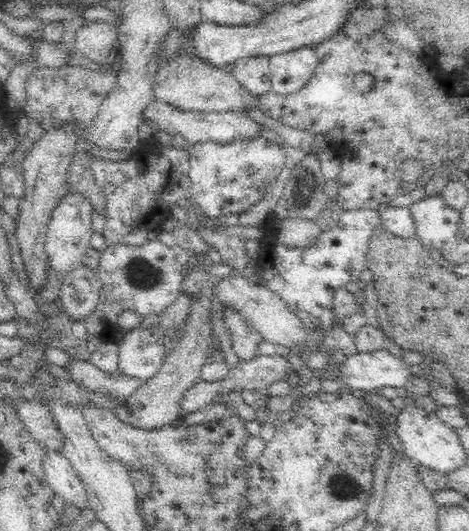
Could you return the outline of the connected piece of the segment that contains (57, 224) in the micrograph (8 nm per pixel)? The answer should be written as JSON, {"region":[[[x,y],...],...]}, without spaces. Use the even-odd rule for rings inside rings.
{"region":[[[70,191],[66,195],[66,199],[59,200],[58,205],[54,208],[46,229],[45,252],[48,266],[52,268],[54,276],[58,277],[61,283],[64,283],[64,278],[73,269],[82,264],[86,250],[91,247],[90,237],[94,230],[92,230],[90,218],[94,211],[90,200]]]}

